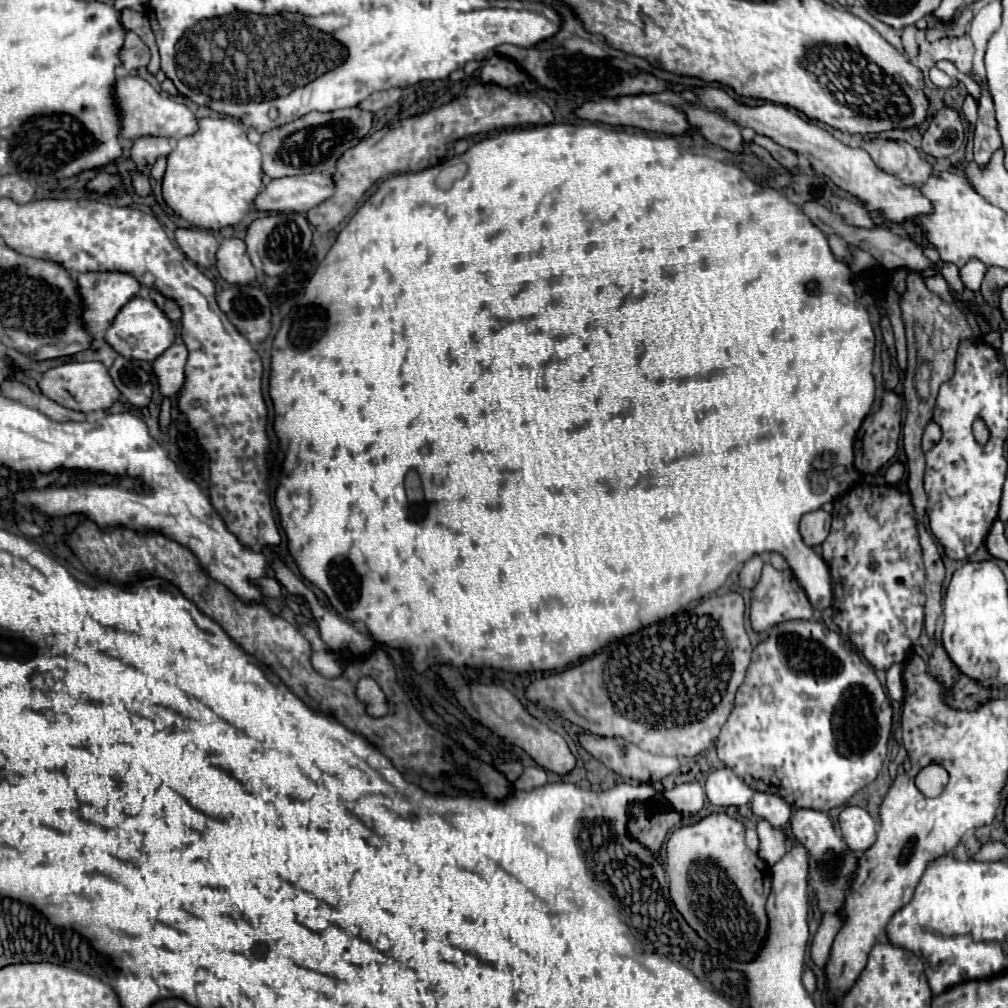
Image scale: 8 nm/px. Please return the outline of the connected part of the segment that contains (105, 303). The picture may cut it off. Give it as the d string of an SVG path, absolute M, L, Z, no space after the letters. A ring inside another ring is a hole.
M79 273L75 275L75 281L77 281L77 293L81 297L81 305L83 305L81 321L85 331L89 331L91 335L103 333L109 327L109 323L115 319L119 309L141 289L139 281L127 273Z

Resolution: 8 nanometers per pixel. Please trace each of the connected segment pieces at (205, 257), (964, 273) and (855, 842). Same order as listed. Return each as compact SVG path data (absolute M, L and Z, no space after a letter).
M175 229L175 241L179 249L197 265L213 267L215 251L219 247L219 239L211 231L197 229Z
M971 259L971 261L967 261L967 263L961 267L959 273L961 281L967 289L971 289L971 291L979 291L985 271L987 271L987 267L985 267L979 259Z
M845 807L839 815L839 827L843 841L853 853L863 853L875 843L877 829L873 817L861 807Z

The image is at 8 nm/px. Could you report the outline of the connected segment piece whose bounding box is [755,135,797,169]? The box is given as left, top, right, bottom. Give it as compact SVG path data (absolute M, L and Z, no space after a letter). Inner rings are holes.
M757 135L755 137L755 143L757 145L761 145L763 149L767 149L781 165L785 165L787 169L793 169L793 167L797 167L797 155L791 151L791 149L785 149L785 147L779 147L775 141L771 141L771 139L767 139L767 137L761 137L761 135Z

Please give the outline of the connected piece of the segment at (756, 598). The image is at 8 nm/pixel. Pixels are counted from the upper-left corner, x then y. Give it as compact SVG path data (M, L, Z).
M767 563L763 567L763 575L759 579L759 583L753 587L751 591L751 611L749 611L749 617L751 617L751 627L753 631L761 633L769 627L775 627L783 621L791 621L791 619L811 619L813 615L813 607L805 595L805 591L801 589L801 585L797 583L795 575L791 569L785 569L785 571L779 571L775 569L771 563Z

